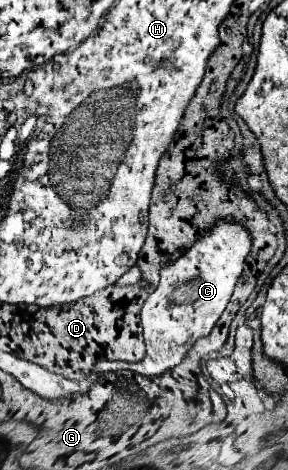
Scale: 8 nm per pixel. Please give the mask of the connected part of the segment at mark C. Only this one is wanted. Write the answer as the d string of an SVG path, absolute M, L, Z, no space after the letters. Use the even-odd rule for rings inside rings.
M216 219L204 237L200 237L176 263L160 271L158 289L146 299L142 307L142 327L146 337L146 357L140 363L126 363L140 375L160 375L186 355L196 339L208 335L220 319L244 261L252 249L252 233L236 219ZM152 317L152 321L148 321Z

